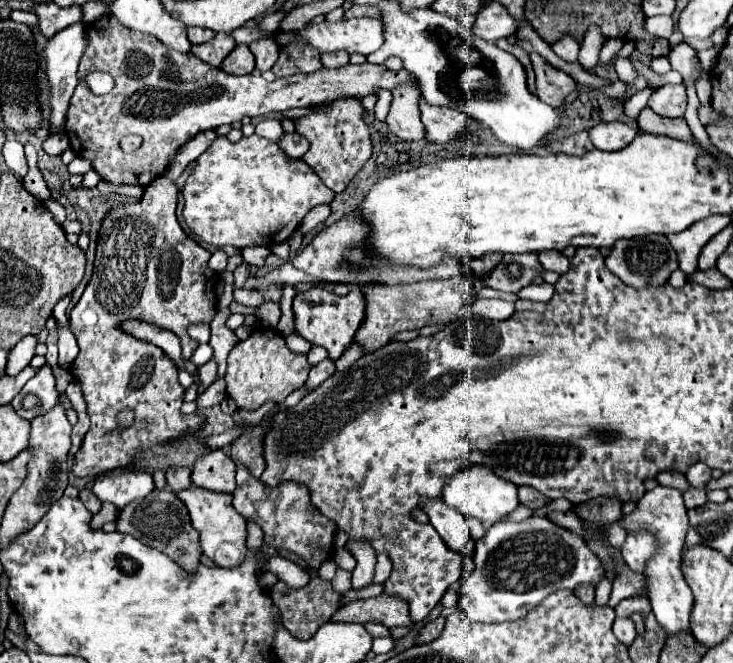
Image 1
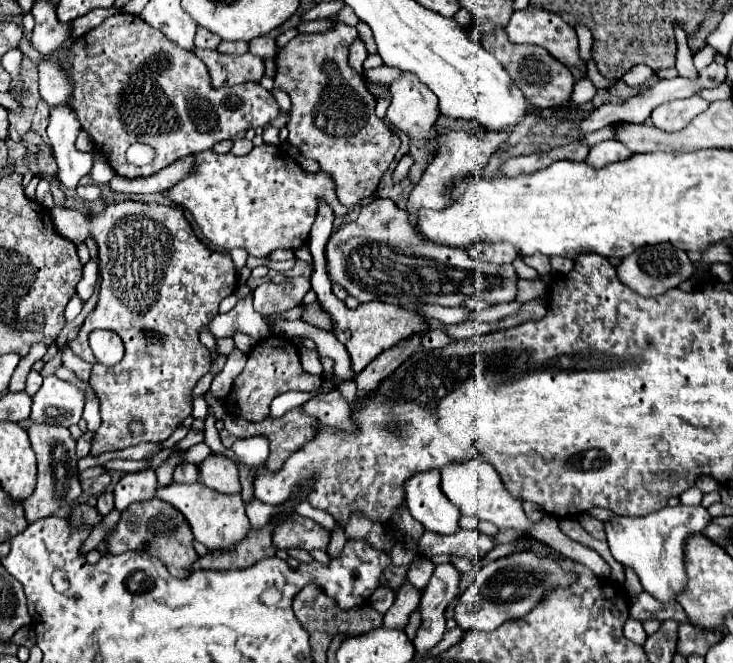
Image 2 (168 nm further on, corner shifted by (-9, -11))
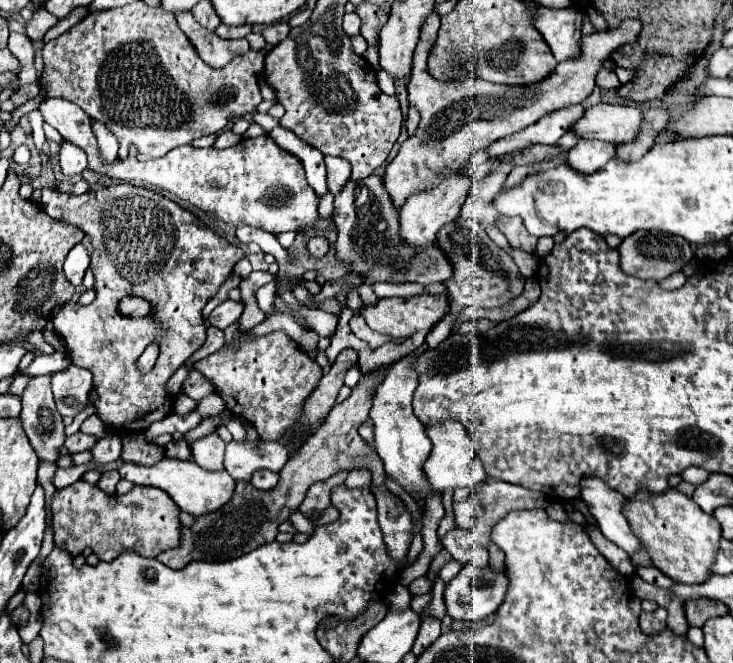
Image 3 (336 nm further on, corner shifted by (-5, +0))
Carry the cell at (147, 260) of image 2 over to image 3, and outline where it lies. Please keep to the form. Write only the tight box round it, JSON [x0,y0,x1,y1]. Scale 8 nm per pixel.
[41,184,245,432]

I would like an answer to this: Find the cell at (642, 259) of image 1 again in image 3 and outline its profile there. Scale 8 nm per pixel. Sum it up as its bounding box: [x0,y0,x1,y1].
[617,230,693,282]

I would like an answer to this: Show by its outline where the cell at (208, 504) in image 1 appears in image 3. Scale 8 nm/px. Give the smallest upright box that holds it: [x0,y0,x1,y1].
[121,458,235,518]

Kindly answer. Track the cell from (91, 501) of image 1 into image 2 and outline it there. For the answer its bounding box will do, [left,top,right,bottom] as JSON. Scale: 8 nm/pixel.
[97,487,115,517]

